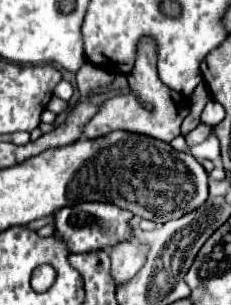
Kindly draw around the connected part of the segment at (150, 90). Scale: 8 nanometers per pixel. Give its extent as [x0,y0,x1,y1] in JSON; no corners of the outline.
[84,40,190,142]

